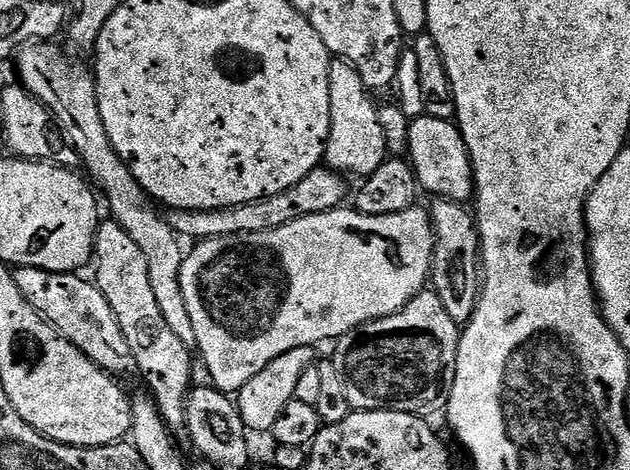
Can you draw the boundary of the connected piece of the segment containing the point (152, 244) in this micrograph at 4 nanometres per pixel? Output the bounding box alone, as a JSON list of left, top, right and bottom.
[18,42,197,349]

